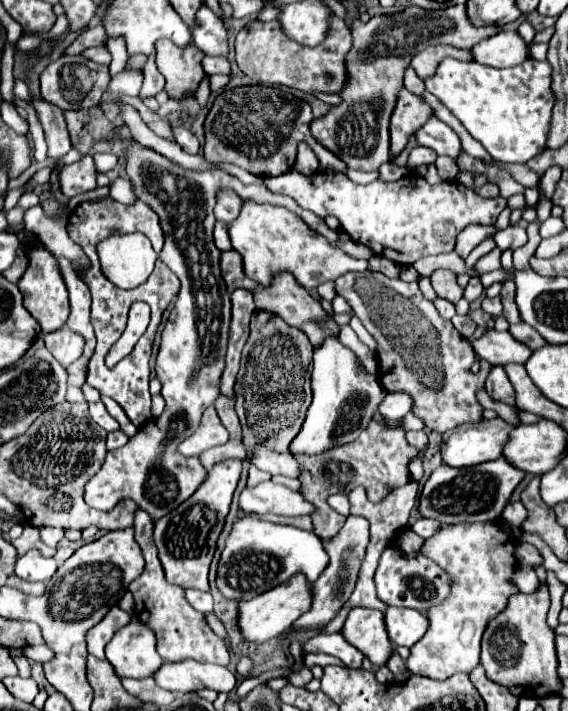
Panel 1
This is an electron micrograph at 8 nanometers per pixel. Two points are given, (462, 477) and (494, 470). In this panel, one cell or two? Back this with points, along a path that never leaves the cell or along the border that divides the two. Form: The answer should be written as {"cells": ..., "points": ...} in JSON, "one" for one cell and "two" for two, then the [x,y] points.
{"cells":"one","points":[[477,468]]}

